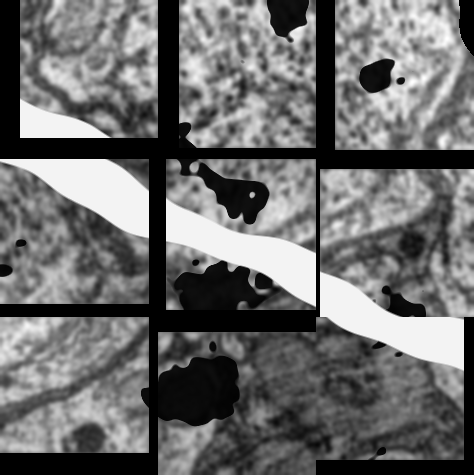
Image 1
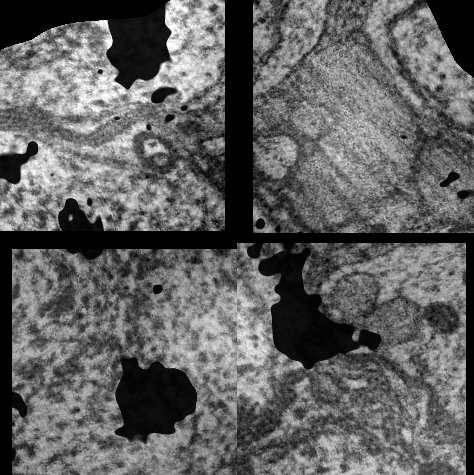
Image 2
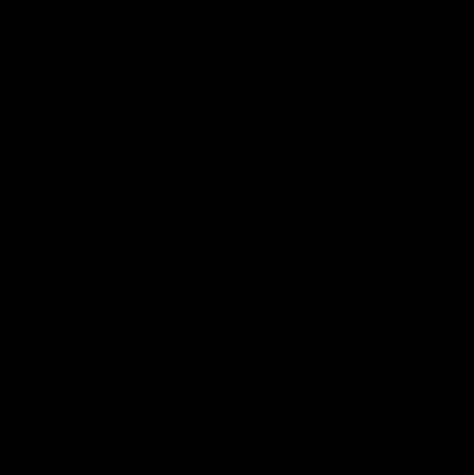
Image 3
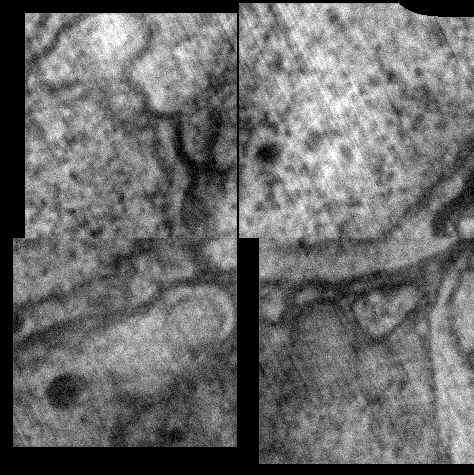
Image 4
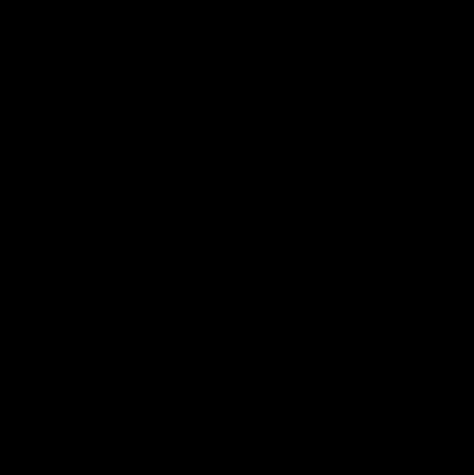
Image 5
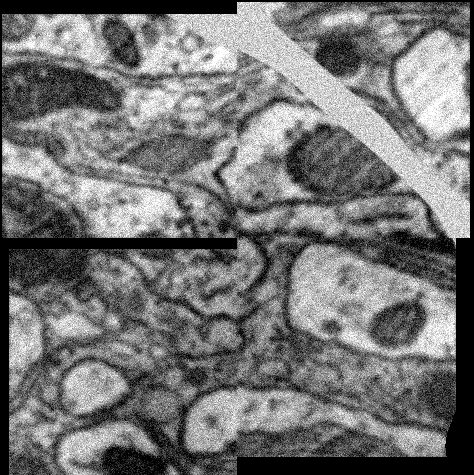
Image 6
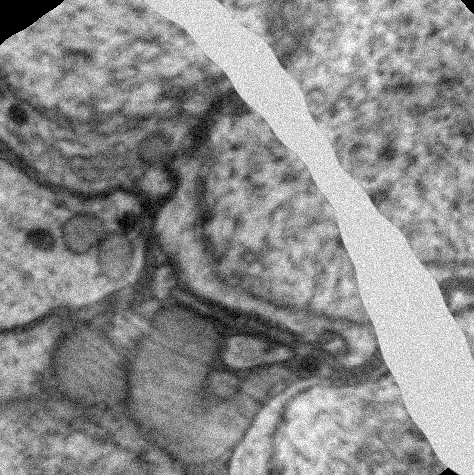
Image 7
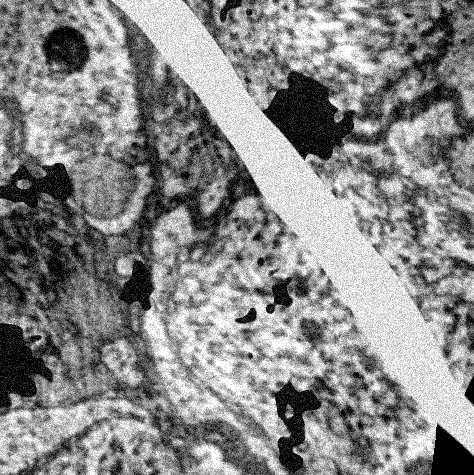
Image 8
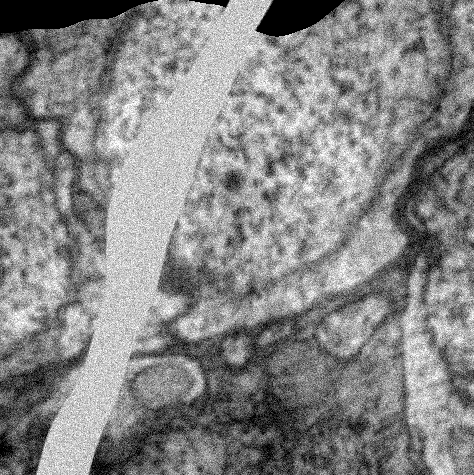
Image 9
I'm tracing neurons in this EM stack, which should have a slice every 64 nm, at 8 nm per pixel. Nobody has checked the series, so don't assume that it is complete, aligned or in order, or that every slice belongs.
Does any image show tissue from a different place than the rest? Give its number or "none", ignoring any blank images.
6

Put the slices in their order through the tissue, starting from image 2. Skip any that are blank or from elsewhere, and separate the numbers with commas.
2, 7, 1, 8, 4, 9

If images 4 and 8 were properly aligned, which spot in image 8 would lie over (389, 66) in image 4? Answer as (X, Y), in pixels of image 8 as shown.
(394, 418)

